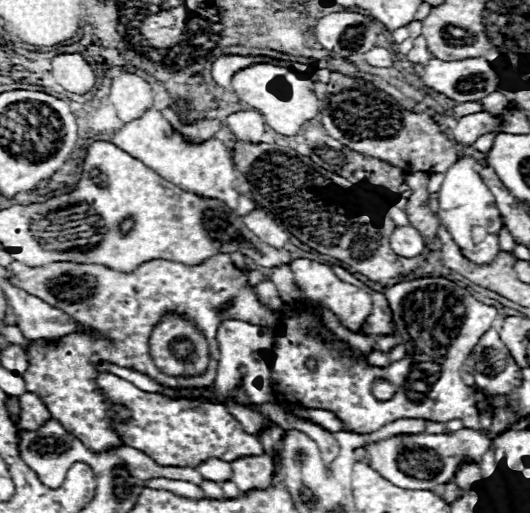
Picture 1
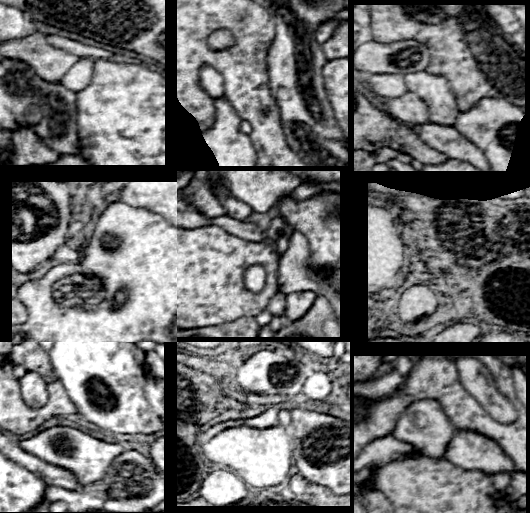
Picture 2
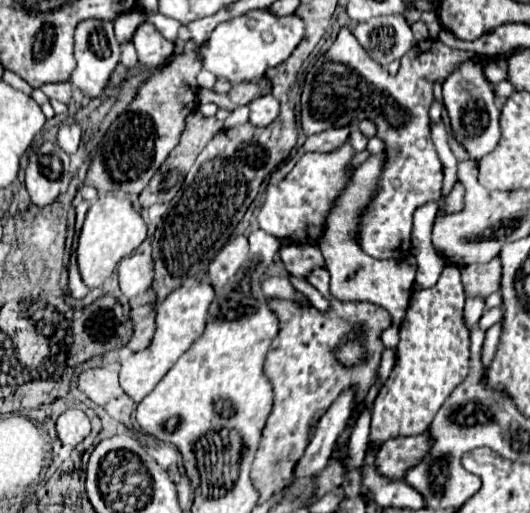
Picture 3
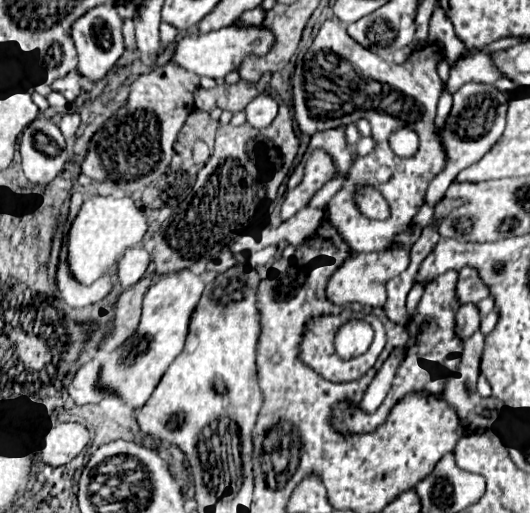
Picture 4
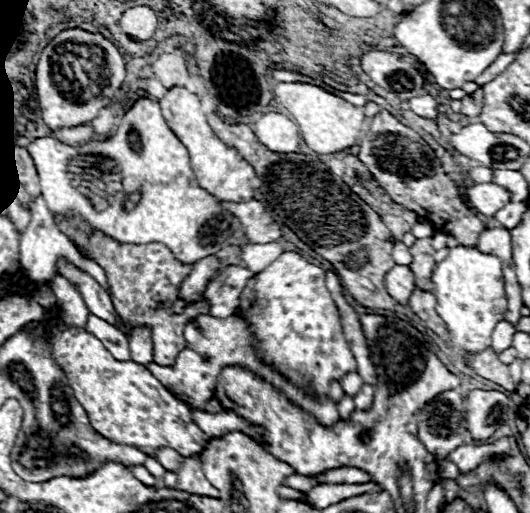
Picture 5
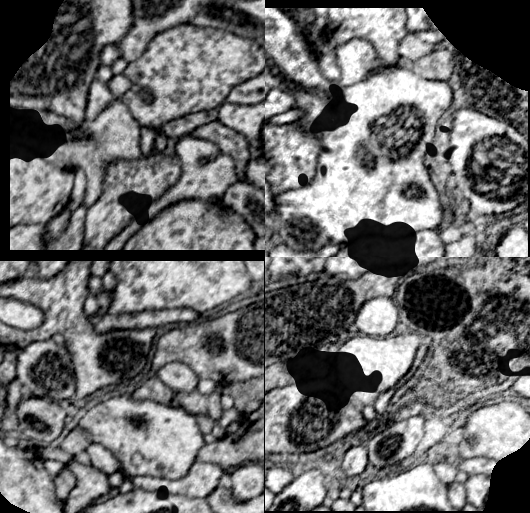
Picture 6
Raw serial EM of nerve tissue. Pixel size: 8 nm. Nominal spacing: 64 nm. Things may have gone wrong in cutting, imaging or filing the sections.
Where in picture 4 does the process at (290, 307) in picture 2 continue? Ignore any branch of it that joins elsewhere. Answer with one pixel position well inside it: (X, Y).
(470, 289)

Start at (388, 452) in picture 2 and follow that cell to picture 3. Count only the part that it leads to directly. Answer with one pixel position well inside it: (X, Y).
(492, 219)

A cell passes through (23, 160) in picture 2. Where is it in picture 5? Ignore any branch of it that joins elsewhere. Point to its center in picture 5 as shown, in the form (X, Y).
(191, 288)

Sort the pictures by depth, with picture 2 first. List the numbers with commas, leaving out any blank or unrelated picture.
2, 6, 5, 3, 1, 4

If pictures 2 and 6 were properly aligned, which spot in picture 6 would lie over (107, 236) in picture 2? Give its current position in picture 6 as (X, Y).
(414, 193)

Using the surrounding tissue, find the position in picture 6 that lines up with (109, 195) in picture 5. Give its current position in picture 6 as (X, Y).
(379, 143)

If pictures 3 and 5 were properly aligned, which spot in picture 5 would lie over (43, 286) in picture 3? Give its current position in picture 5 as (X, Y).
(290, 38)

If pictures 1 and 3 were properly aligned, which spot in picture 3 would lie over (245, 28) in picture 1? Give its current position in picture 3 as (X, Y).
(35, 270)

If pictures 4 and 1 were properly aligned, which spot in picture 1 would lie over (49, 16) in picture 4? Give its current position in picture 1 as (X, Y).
(493, 31)

